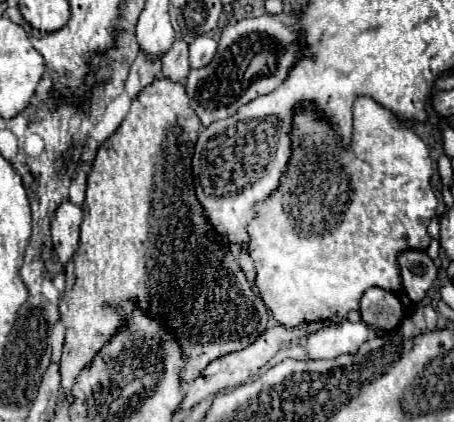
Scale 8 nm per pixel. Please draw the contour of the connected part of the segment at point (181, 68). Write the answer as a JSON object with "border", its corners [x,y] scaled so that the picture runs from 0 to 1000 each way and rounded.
{"border":[[[385,95],[359,128],[359,180],[385,194],[403,194],[416,175],[416,123],[407,95]]]}

